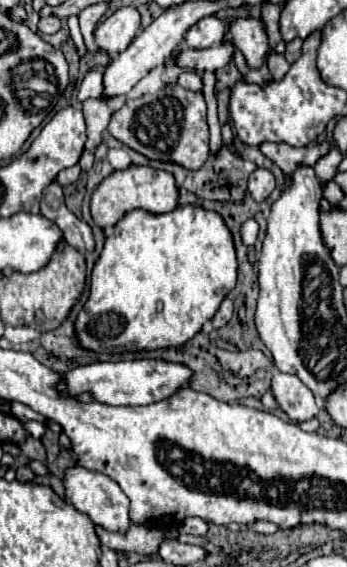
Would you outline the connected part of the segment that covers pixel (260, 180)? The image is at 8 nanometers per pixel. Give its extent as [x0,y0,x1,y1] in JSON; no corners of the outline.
[249,168,275,202]

